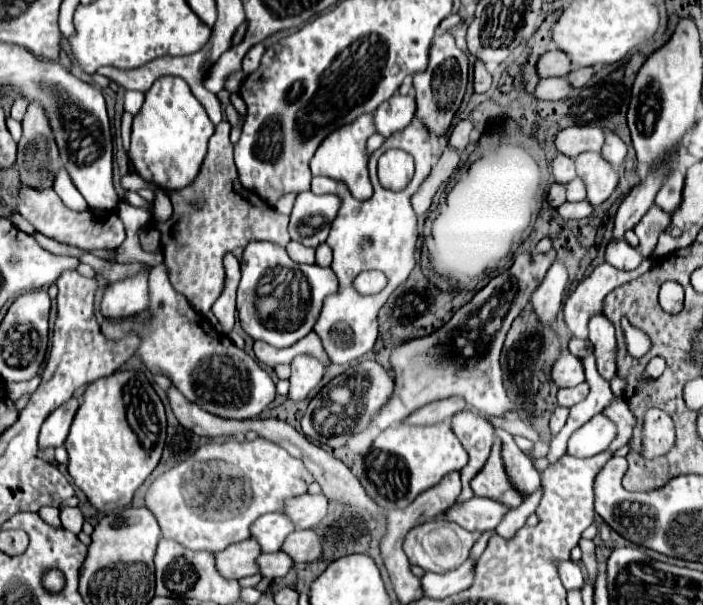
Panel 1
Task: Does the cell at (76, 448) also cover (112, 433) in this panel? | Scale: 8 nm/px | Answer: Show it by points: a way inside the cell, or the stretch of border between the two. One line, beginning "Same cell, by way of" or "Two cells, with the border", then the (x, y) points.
Same cell, by way of (80, 447)

